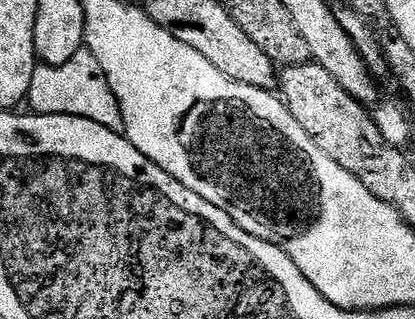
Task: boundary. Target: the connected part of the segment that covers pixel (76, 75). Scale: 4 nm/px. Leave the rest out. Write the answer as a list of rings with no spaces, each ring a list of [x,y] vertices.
[[[86,48],[61,66],[37,65],[34,80],[30,80],[26,106],[34,114],[69,114],[94,120],[94,124],[102,124],[102,128],[117,132],[124,128],[122,108],[106,80],[106,72],[102,72],[102,64],[98,64]]]

